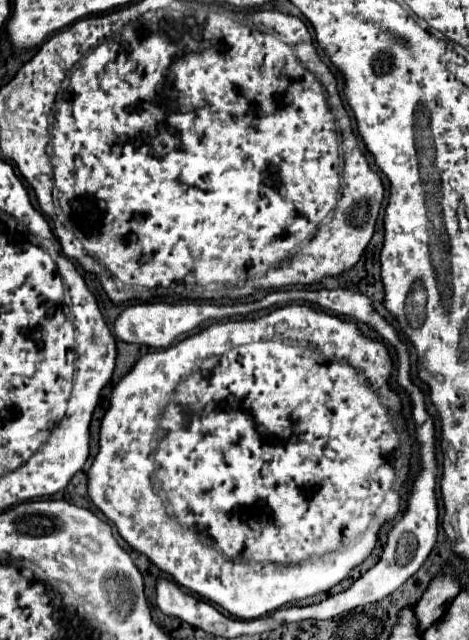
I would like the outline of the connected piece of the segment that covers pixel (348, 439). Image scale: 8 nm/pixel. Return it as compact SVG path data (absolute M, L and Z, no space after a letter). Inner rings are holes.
M292 303L264 317L258 317L254 321L212 323L210 327L198 331L196 335L190 335L170 345L168 349L158 349L158 351L150 351L142 355L136 361L136 365L114 385L112 395L110 395L110 407L100 427L100 451L86 473L88 495L92 503L106 515L106 519L116 525L120 537L134 551L146 555L176 585L192 593L198 593L206 601L220 605L222 609L226 609L230 615L238 619L258 619L276 611L278 607L284 607L284 603L294 603L314 594L328 592L330 587L346 579L354 567L358 567L372 555L378 543L382 525L396 519L402 513L402 507L384 507L384 519L376 519L376 523L372 523L370 527L370 521L374 519L384 497L394 489L396 475L402 469L398 461L402 457L402 444L400 444L402 437L398 430L404 427L407 421L403 414L400 417L398 413L398 407L402 407L400 395L390 387L392 369L394 369L394 363L392 363L390 351L386 349L382 341L366 337L358 329L356 323L330 315L322 309L314 309L310 305ZM282 339L304 339L304 343L298 343L298 341L288 343ZM310 343L316 343L316 347L320 347L320 351L324 353L320 353ZM338 359L352 359L356 367L364 367L364 373L360 373L350 363L338 361ZM372 387L376 387L376 391L384 391L384 399Z

